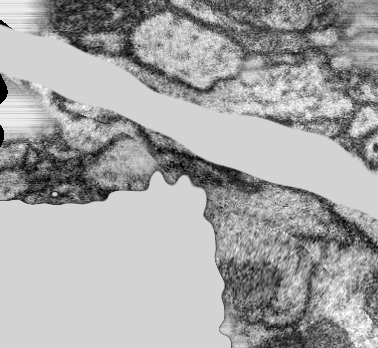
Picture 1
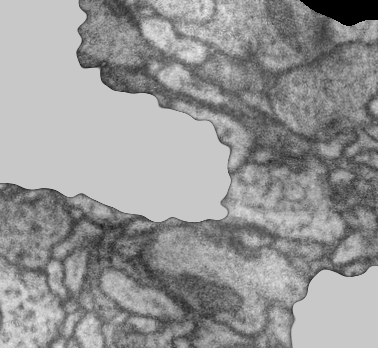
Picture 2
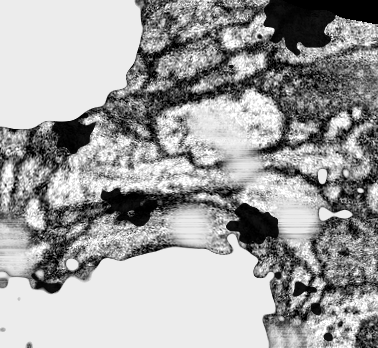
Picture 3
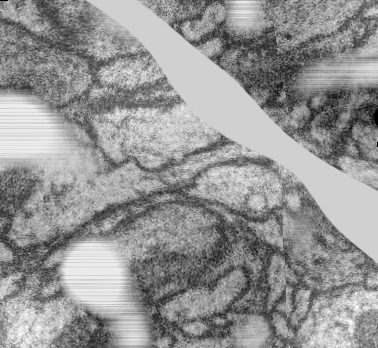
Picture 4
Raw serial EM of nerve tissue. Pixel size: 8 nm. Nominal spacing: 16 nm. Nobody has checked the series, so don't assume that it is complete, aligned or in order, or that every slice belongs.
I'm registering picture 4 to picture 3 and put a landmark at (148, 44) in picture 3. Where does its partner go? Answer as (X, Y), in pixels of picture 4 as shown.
(96, 51)

